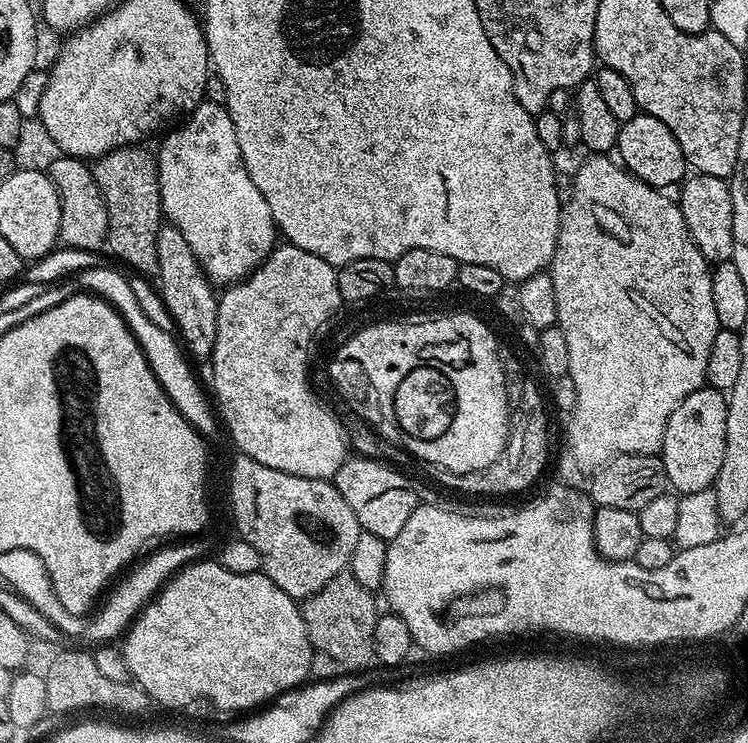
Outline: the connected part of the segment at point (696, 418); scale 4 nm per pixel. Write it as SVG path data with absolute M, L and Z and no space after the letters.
M705 386L690 394L670 414L659 455L664 461L668 483L677 493L706 491L715 485L726 450L727 405L725 393Z

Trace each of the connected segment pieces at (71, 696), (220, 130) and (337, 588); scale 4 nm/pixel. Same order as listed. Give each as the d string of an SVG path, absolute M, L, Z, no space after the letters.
M64 652L56 656L48 664L48 672L43 673L46 682L46 698L49 709L53 713L76 712L79 708L117 708L120 712L144 712L150 707L147 694L135 682L114 682L98 671L98 662L95 655L89 652Z
M202 102L176 127L167 133L169 136L154 152L163 219L173 224L182 238L186 238L186 246L194 250L194 258L198 258L200 269L213 285L235 284L251 274L277 247L278 229L270 214L270 206L266 198L262 198L262 190L258 190L258 186L250 182L250 174L246 174L242 150L238 150L238 134L234 134L234 122L224 105Z
M351 574L336 576L322 590L303 601L300 613L306 622L313 649L330 654L344 670L364 670L373 663L374 626L378 609L373 589L360 585Z

